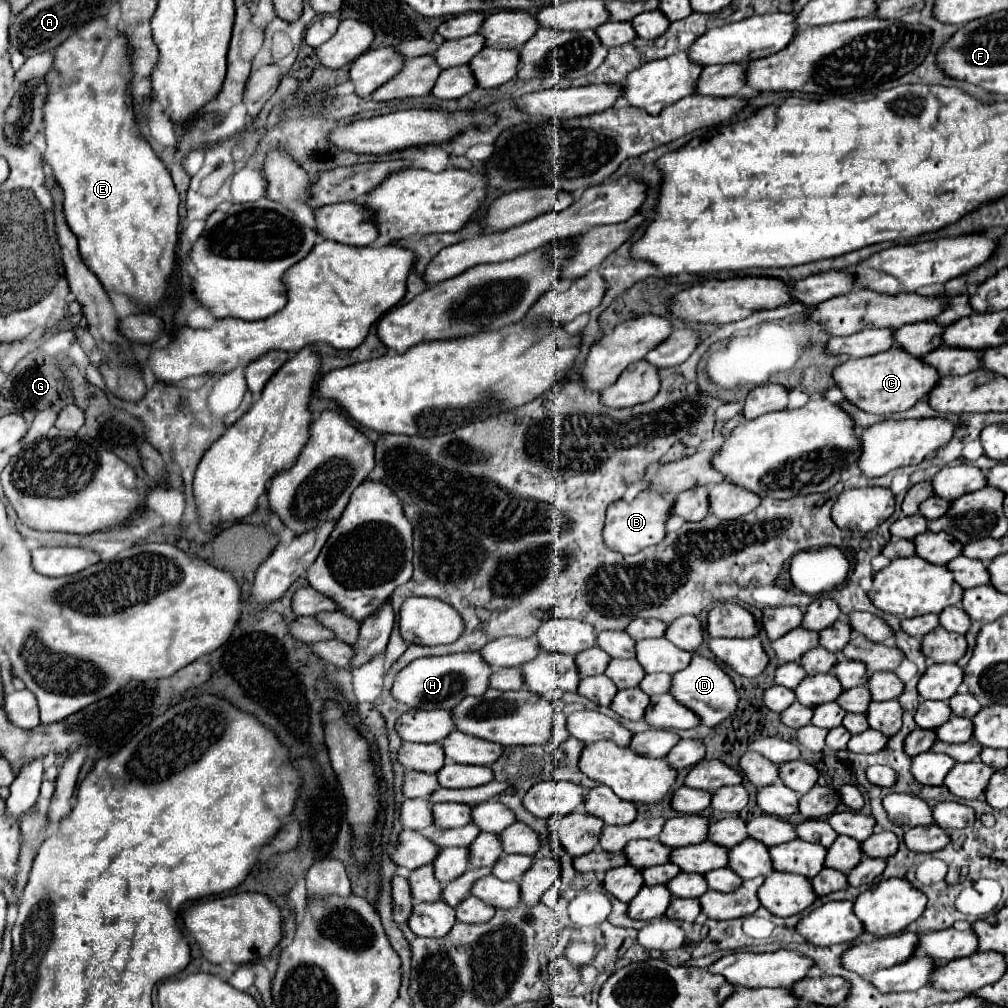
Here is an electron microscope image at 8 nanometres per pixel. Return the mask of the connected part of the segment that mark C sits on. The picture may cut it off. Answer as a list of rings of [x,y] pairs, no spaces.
[[[891,346],[889,350],[867,358],[847,360],[845,364],[835,368],[833,378],[843,390],[845,398],[851,400],[857,408],[871,414],[891,414],[909,410],[917,402],[927,398],[939,382],[939,372],[933,366],[925,364],[921,358],[905,352],[901,346]]]

